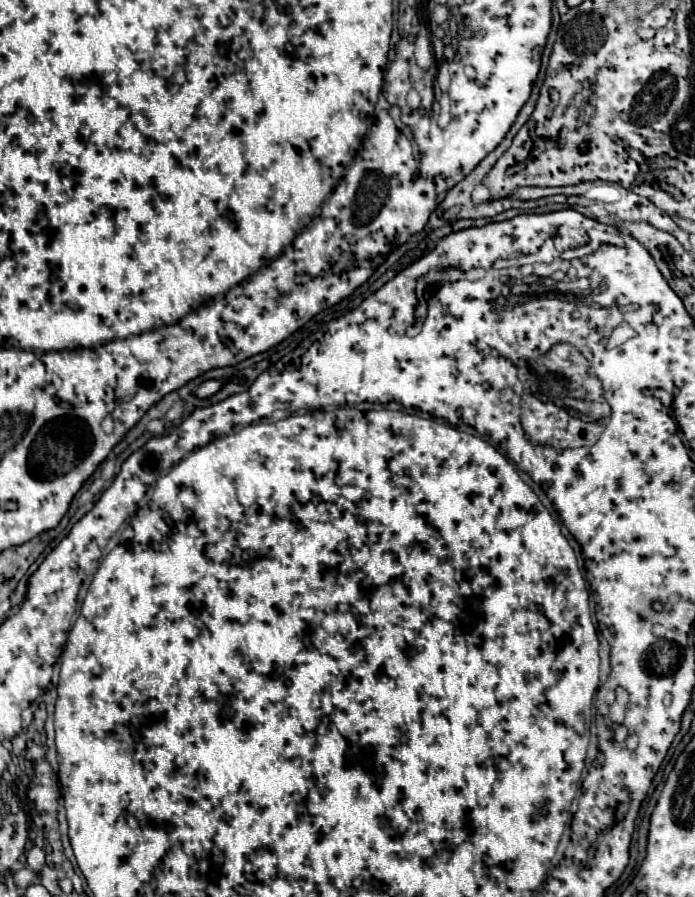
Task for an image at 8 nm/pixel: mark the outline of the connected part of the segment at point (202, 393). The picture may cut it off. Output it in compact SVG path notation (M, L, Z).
M207 380L207 382L203 382L203 384L195 390L195 394L197 394L199 398L209 398L209 396L213 396L221 386L223 386L221 380Z

